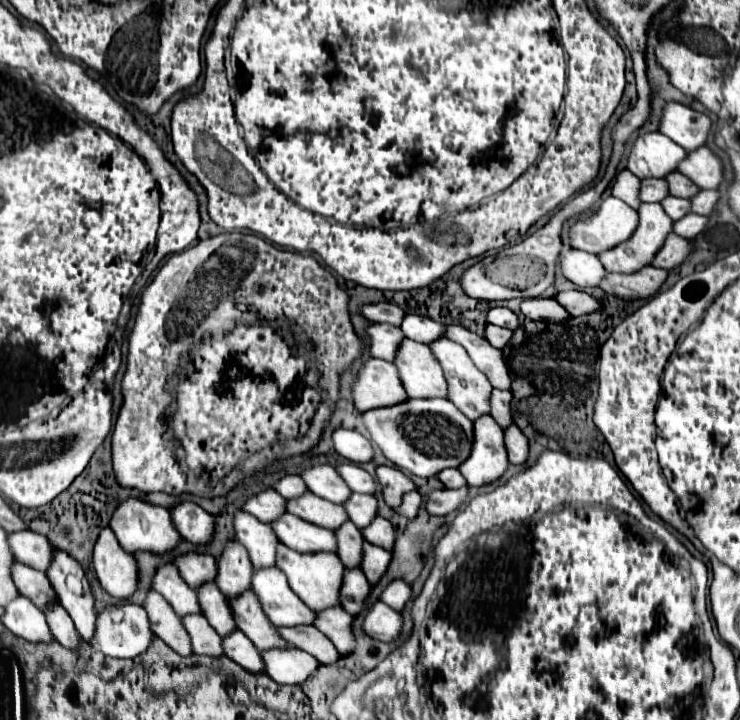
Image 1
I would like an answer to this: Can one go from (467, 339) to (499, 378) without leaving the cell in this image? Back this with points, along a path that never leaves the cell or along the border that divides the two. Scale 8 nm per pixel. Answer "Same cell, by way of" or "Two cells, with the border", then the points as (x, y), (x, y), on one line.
Same cell, by way of (473, 350)

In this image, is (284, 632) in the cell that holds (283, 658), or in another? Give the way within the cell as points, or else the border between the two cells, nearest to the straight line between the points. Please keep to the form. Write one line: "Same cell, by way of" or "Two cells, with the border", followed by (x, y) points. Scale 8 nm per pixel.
Two cells, with the border (288, 647), (301, 649), (302, 651), (309, 653), (310, 655), (312, 655), (312, 657), (315, 657), (321, 664)

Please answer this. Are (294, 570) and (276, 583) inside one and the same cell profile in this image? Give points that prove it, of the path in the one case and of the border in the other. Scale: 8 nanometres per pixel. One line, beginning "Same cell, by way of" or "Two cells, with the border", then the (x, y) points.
Two cells, with the border (275, 566), (275, 568), (280, 569), (286, 575), (290, 589), (315, 612)

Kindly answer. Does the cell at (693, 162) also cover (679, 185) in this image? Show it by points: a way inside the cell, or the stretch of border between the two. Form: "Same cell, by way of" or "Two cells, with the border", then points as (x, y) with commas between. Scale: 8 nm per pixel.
Two cells, with the border (677, 170), (680, 173), (682, 173), (682, 175), (689, 177), (690, 181), (693, 181), (694, 185), (697, 185), (701, 190)

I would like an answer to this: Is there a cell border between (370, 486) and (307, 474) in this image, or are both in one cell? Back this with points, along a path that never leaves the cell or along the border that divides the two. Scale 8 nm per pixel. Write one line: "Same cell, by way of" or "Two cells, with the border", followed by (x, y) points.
Two cells, with the border (334, 463), (334, 469), (338, 472), (338, 475), (342, 477), (342, 479), (346, 482), (346, 485), (348, 485), (348, 487), (351, 489), (351, 492)

